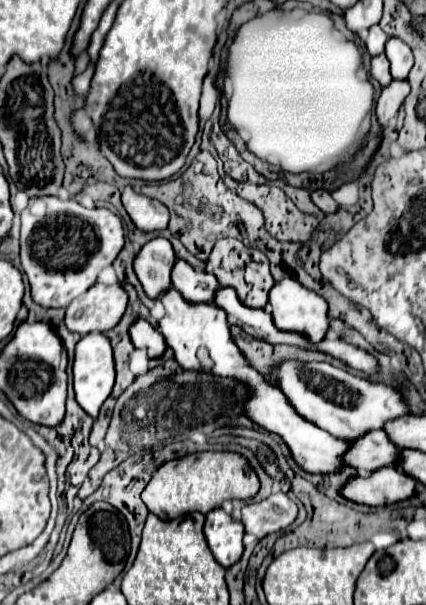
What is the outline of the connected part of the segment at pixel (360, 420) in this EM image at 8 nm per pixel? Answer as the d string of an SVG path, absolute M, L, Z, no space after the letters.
M284 361L276 369L276 375L282 393L290 399L294 409L302 417L342 441L360 439L370 431L384 429L386 421L410 415L410 407L404 399L402 389L382 381L370 381L352 375L346 369L338 369L330 363Z

